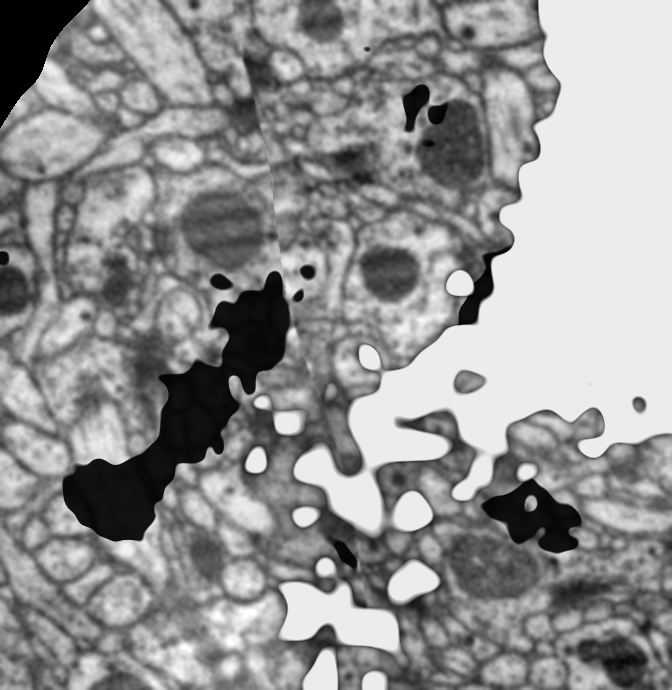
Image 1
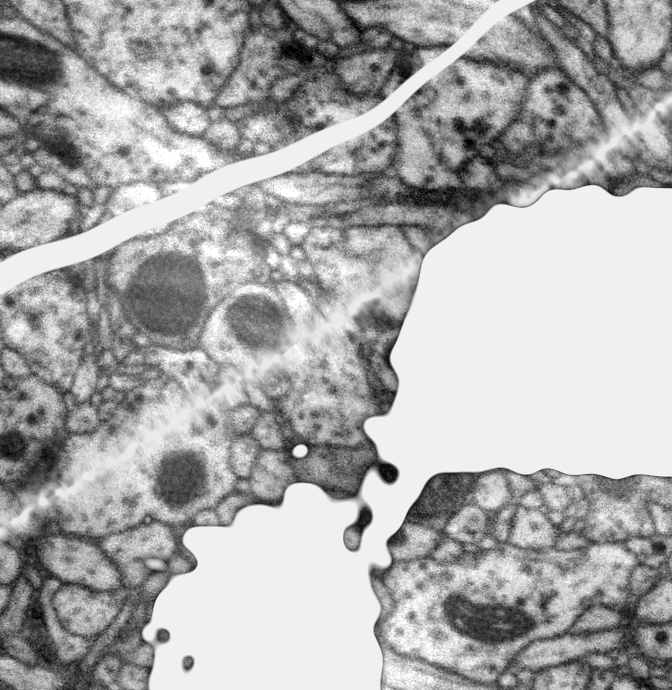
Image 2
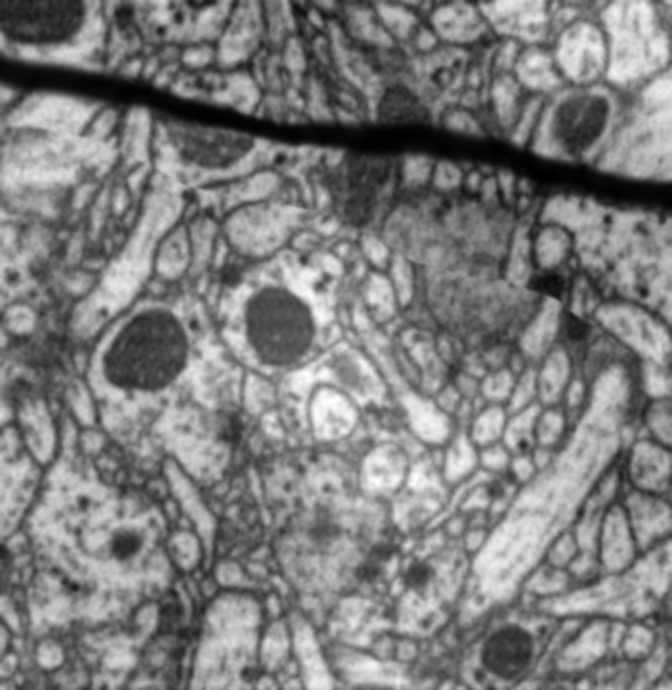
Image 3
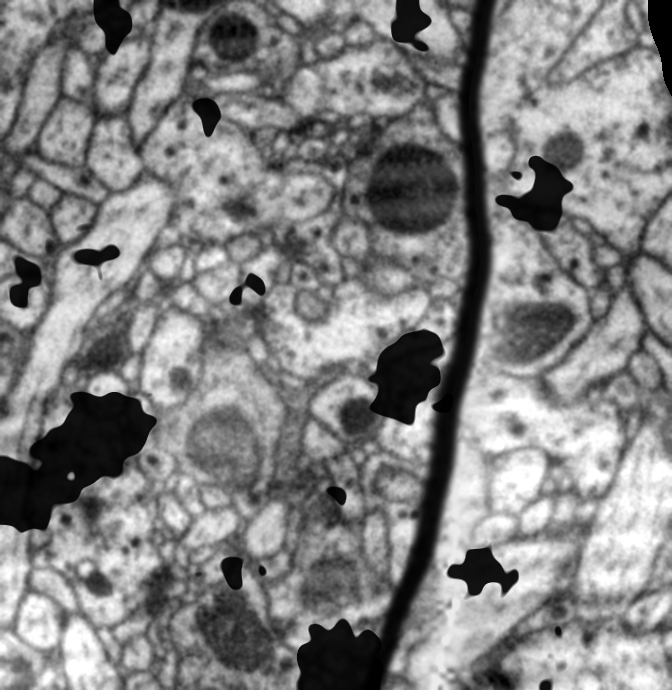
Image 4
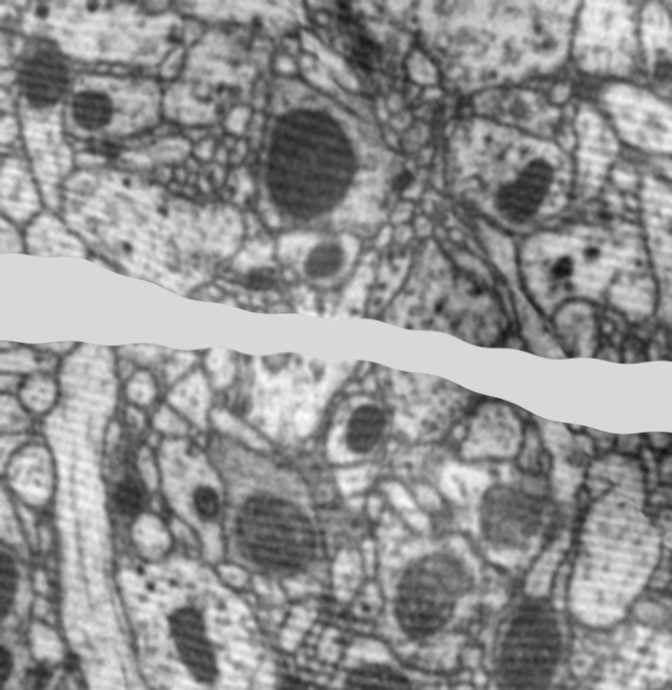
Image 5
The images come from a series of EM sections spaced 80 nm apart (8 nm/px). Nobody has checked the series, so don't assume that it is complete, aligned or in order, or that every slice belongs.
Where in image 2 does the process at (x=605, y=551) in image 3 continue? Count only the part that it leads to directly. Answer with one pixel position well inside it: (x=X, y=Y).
(x=138, y=550)

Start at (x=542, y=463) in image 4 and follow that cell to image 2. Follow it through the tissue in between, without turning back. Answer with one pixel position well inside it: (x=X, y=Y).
(x=481, y=174)

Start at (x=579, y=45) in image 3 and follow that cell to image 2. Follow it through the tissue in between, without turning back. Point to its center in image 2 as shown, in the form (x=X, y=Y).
(x=556, y=686)

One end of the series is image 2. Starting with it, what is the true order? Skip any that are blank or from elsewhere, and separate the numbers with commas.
2, 5, 4, 1, 3

